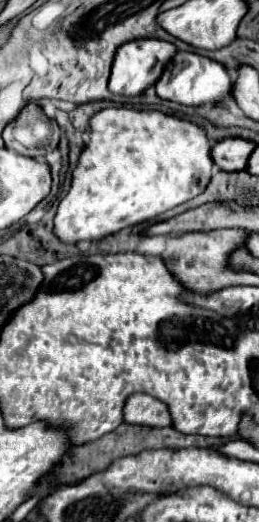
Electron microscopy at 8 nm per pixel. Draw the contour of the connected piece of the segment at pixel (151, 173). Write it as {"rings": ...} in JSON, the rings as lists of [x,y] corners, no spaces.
{"rings":[[[105,108],[97,112],[89,124],[91,130],[73,172],[71,190],[61,200],[55,216],[55,234],[63,242],[99,240],[121,228],[149,222],[159,214],[199,196],[215,172],[215,162],[211,158],[211,146],[215,142],[207,136],[207,130],[195,122],[159,110]]]}

